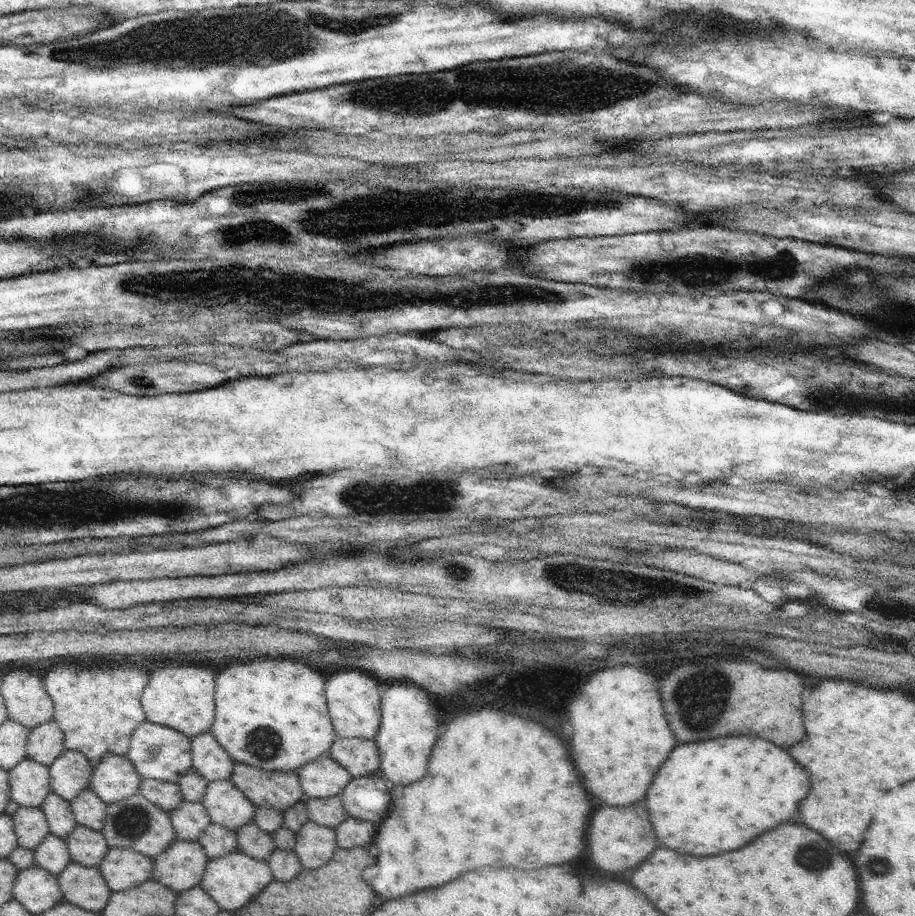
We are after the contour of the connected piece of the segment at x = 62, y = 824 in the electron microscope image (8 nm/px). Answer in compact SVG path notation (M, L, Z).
M51 790L40 808L49 824L49 834L67 841L78 825L72 812L71 802L60 798L56 792Z

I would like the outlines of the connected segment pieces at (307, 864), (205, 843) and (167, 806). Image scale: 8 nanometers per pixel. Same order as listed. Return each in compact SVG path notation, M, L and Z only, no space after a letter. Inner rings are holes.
M308 821L296 835L293 850L303 868L314 870L326 866L337 849L337 834L333 828Z
M210 823L200 835L199 843L209 860L214 860L237 850L237 832Z
M144 778L139 786L139 793L148 798L156 808L162 808L164 812L172 813L183 801L179 783L164 782L156 778Z

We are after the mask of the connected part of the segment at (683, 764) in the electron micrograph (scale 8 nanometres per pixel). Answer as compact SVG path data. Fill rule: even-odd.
M752 736L716 738L710 742L676 746L658 770L646 794L646 808L650 814L658 846L672 848L690 856L712 856L744 848L752 840L788 822L796 814L798 804L810 792L810 776L802 766L790 760L788 752L768 740Z

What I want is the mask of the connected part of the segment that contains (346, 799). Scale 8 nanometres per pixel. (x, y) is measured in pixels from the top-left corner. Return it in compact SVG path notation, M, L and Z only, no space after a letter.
M378 773L356 778L352 777L352 780L350 780L340 795L349 816L356 818L356 820L368 820L375 826L379 826L387 817L395 797L394 791L388 786L386 779Z

